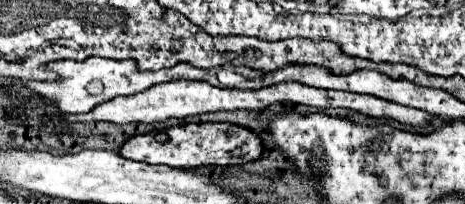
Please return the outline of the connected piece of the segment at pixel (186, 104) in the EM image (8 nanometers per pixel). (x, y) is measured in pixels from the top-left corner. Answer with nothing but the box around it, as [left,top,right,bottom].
[63,80,435,126]

